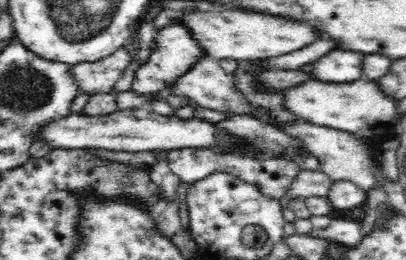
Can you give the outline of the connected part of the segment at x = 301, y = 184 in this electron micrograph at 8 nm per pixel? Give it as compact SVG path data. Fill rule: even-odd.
M302 169L294 179L290 190L285 194L285 199L291 201L294 198L320 197L326 198L330 192L333 180L322 171Z

